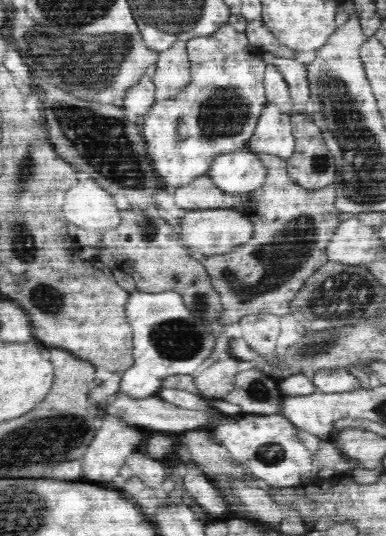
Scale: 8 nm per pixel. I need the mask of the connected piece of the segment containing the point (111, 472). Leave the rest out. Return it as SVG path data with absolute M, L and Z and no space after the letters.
M106 414L102 418L102 425L97 429L84 455L82 469L86 479L92 479L92 481L112 481L112 477L119 479L120 468L126 463L126 457L141 447L140 443L144 439L144 430L132 429L132 427L134 426L124 423L117 416Z

